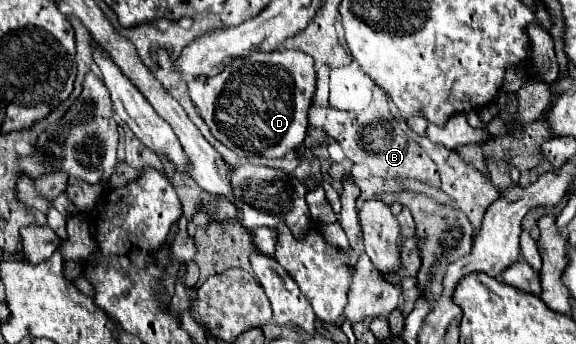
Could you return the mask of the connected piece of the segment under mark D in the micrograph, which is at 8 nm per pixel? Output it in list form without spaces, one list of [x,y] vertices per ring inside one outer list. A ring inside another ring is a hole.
[[[274,50],[254,54],[252,58],[238,58],[212,78],[194,78],[188,82],[190,98],[196,104],[202,120],[208,124],[212,136],[218,138],[226,148],[246,158],[282,158],[296,150],[302,144],[308,128],[308,106],[314,90],[314,62],[308,54],[298,50]]]

